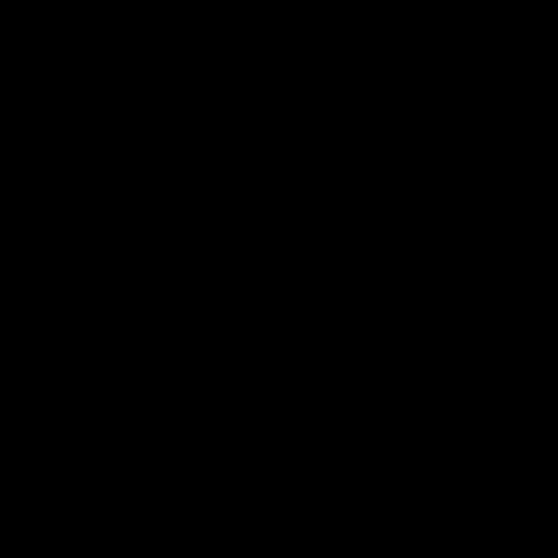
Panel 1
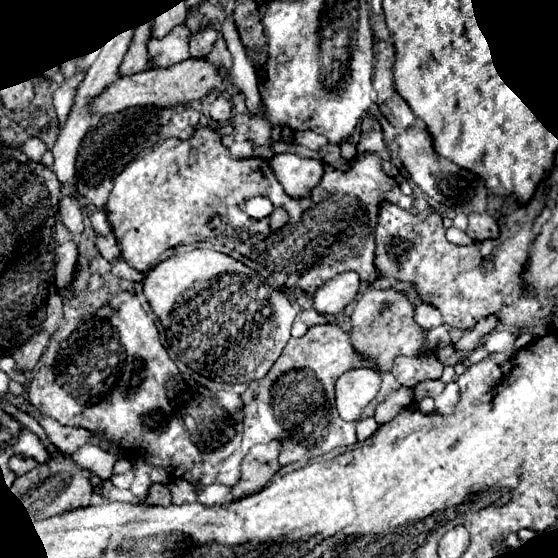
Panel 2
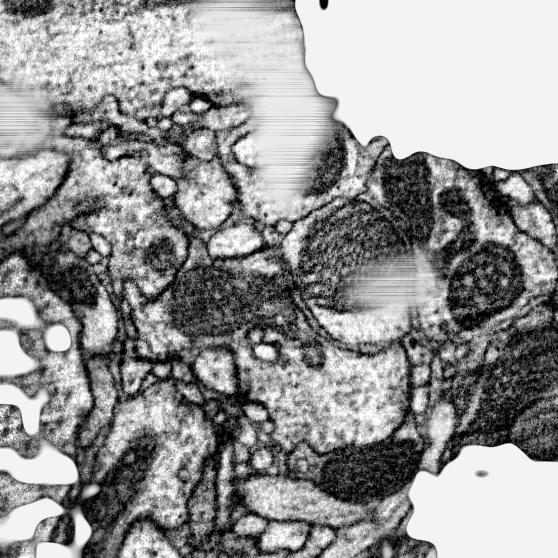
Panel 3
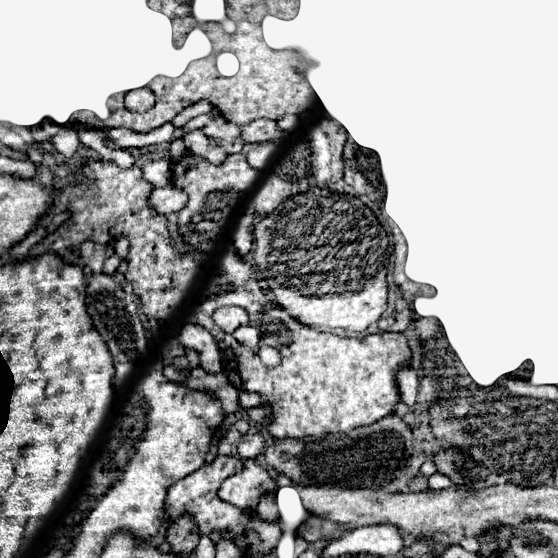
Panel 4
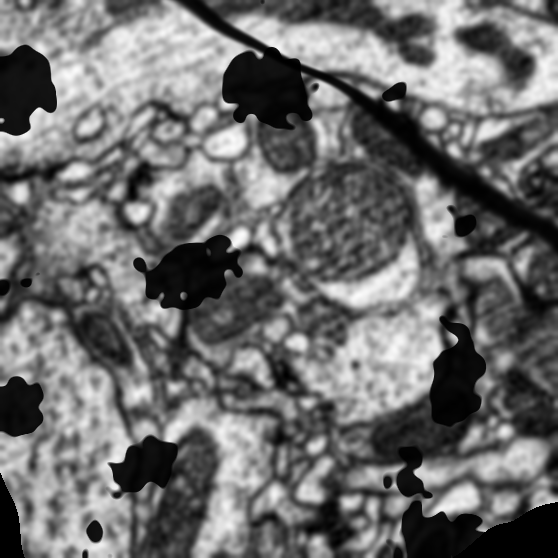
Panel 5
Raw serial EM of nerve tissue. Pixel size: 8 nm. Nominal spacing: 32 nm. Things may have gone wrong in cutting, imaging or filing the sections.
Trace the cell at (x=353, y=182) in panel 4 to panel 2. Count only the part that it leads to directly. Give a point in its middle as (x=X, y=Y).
(x=106, y=371)

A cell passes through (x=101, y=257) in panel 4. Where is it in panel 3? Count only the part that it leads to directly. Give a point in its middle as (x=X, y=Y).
(x=74, y=241)

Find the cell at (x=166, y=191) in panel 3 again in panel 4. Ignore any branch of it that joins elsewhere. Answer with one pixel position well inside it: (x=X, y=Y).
(x=164, y=200)

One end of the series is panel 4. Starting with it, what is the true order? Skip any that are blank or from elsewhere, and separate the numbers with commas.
4, 5, 2, 3

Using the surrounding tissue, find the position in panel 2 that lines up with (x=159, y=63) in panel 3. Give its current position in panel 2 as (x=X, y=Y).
(x=478, y=425)

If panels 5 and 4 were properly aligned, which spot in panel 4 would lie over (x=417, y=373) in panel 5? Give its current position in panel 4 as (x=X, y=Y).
(x=357, y=401)

